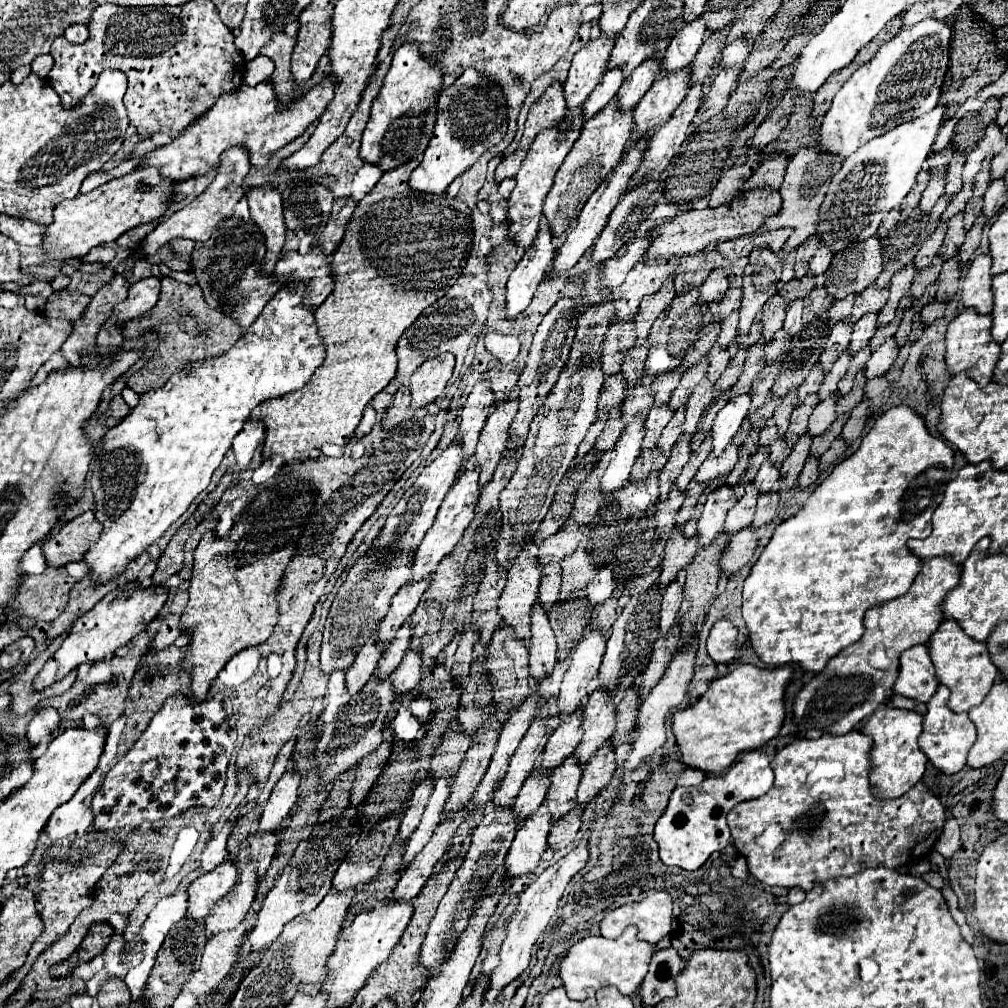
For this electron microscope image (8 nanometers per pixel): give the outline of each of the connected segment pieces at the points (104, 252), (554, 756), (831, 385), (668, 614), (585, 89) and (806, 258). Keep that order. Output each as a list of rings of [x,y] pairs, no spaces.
[[[95,247],[85,257],[81,257],[81,263],[109,263],[115,259],[115,251],[109,247]]]
[[[571,713],[571,717],[561,719],[559,727],[553,731],[553,735],[549,737],[545,751],[541,753],[541,763],[543,769],[555,769],[557,765],[561,765],[561,761],[565,757],[569,757],[575,751],[575,745],[579,745],[579,737],[583,731],[579,731],[579,713]]]
[[[843,351],[839,355],[839,359],[833,363],[831,371],[825,375],[825,381],[823,381],[821,389],[819,389],[819,397],[821,399],[827,399],[831,393],[837,391],[837,383],[843,379],[843,375],[845,375],[845,371],[849,367],[849,361],[851,361],[851,353],[849,351]]]
[[[675,577],[671,585],[665,589],[663,603],[661,603],[661,635],[665,635],[673,627],[681,601],[683,601],[683,587],[679,585],[679,579]]]
[[[615,37],[591,39],[585,43],[573,57],[569,77],[565,81],[565,101],[567,109],[575,109],[583,105],[583,101],[591,95],[595,85],[601,81],[611,49],[615,45]]]
[[[811,235],[807,241],[803,241],[803,243],[797,247],[797,251],[795,251],[795,255],[797,255],[795,275],[797,275],[797,279],[801,279],[803,275],[807,275],[809,261],[811,261],[811,257],[815,255],[817,249],[819,249],[819,237],[815,237],[815,235]]]

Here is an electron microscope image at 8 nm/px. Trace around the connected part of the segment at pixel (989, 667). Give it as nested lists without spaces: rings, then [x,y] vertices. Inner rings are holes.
[[[943,621],[927,641],[927,649],[937,671],[937,681],[949,687],[951,691],[947,705],[955,713],[963,713],[979,705],[997,681],[999,671],[993,665],[985,643],[977,643],[969,635],[965,635],[965,631],[959,627],[957,621]]]

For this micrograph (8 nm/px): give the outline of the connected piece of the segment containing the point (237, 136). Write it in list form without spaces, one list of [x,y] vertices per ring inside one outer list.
[[[329,75],[297,101],[281,105],[271,79],[255,87],[243,83],[237,91],[219,97],[217,103],[205,115],[201,115],[197,123],[189,125],[179,139],[145,155],[139,167],[159,167],[163,177],[173,181],[185,181],[189,177],[205,175],[209,169],[217,169],[221,153],[231,145],[245,145],[249,153],[275,153],[293,139],[301,137],[307,127],[323,115],[325,107],[333,99],[333,87],[335,77]]]

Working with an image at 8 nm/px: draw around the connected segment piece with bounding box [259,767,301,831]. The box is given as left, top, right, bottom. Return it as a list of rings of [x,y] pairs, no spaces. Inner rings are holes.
[[[289,767],[283,773],[283,777],[275,785],[269,801],[263,807],[263,815],[259,819],[261,831],[279,829],[279,823],[287,817],[287,813],[291,811],[291,807],[295,805],[295,801],[299,797],[299,781],[301,781],[301,775],[293,767]]]

